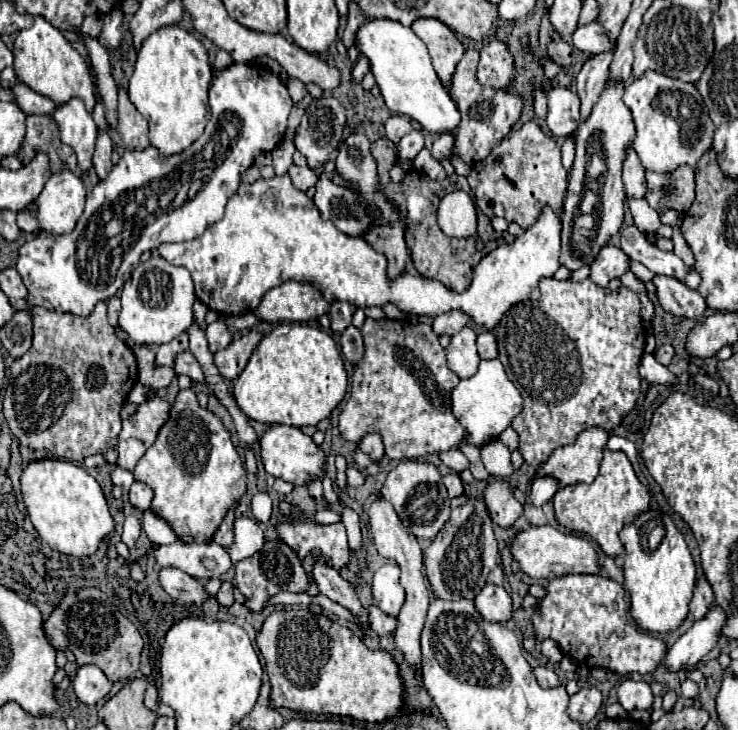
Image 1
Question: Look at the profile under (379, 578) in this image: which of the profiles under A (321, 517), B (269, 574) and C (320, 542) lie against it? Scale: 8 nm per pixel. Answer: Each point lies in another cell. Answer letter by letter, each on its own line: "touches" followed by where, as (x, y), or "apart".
A: apart
B: apart
C: apart

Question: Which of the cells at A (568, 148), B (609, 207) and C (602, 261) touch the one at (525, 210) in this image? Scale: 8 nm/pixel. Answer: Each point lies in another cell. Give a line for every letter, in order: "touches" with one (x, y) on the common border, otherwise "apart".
A: touches (561, 160)
B: touches (565, 193)
C: apart

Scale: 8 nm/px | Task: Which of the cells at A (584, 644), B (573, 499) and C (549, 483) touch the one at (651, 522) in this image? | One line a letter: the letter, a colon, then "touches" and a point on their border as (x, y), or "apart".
A: touches (639, 626)
B: touches (627, 525)
C: apart

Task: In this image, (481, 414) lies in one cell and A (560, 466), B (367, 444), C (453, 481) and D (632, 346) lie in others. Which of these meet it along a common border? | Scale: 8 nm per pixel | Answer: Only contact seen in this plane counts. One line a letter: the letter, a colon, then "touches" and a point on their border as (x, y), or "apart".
A: apart
B: apart
C: apart
D: touches (514, 387)

